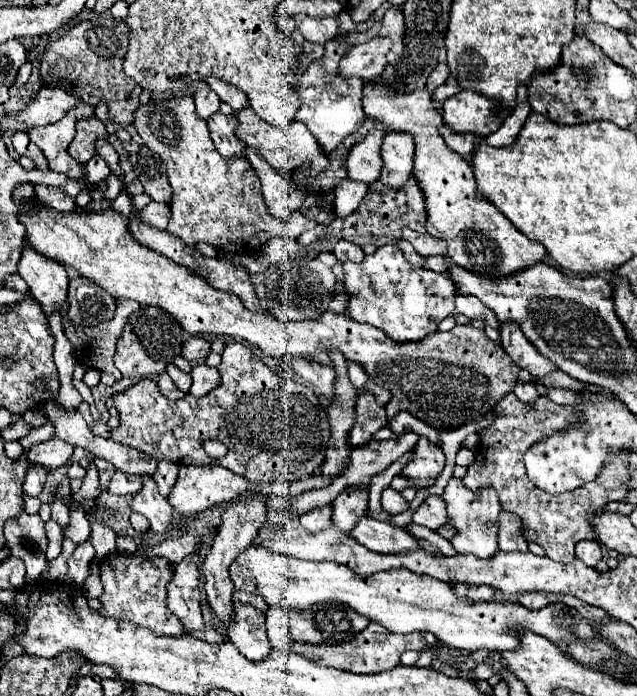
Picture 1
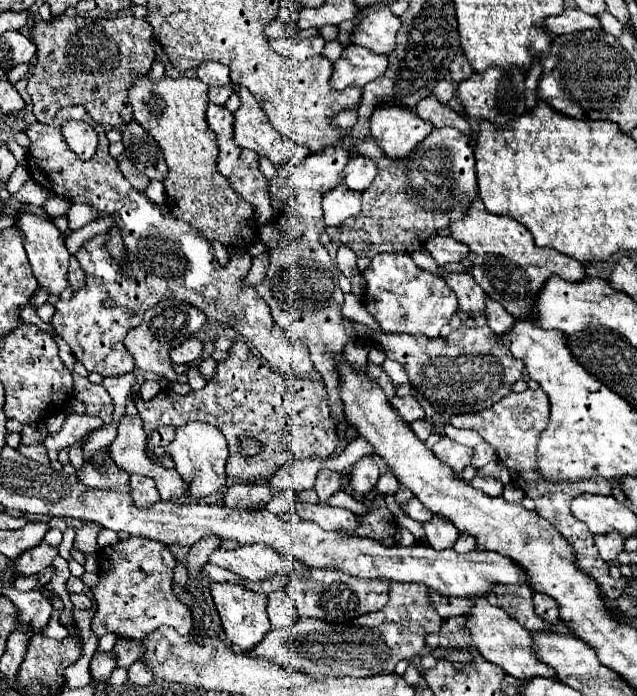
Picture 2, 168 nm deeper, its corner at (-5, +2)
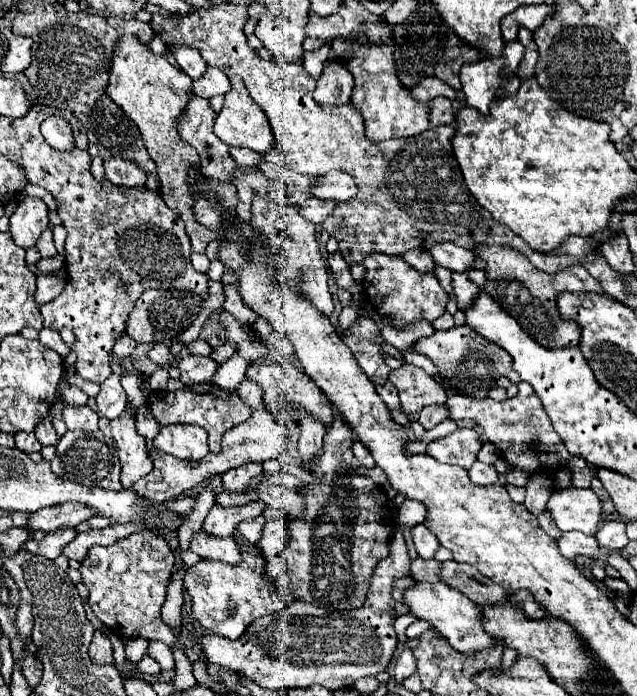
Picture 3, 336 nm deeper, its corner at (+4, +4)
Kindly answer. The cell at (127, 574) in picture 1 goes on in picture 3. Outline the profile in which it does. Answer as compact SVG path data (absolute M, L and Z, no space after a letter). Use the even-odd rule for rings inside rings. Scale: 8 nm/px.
M148 531L124 537L108 547L90 547L80 565L82 581L90 591L88 607L120 639L158 639L173 648L179 642L160 619L160 609L166 601L174 563L176 557L170 545Z

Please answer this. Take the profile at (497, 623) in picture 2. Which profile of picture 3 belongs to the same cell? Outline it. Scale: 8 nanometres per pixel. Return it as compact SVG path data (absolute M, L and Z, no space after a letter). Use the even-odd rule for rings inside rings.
M436 581L436 583L414 583L404 591L404 603L408 607L408 613L412 613L416 619L424 619L428 621L434 629L438 629L456 651L462 653L474 653L480 649L486 649L492 645L492 637L484 631L482 621L480 621L480 613L482 609L472 603L464 593L460 593L458 589Z

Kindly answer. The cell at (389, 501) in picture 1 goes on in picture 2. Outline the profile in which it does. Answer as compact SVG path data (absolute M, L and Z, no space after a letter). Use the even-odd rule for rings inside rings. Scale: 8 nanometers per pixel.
M411 497L407 503L403 503L401 509L403 509L411 519L421 521L421 523L425 523L425 521L429 521L429 519L433 517L433 513L431 513L425 505L419 505L419 501L415 501L415 497Z

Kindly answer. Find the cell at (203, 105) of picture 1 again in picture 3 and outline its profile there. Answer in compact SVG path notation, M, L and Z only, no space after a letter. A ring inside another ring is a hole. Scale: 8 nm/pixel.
M208 67L206 73L194 81L194 87L192 87L194 95L198 97L204 97L204 99L210 99L214 95L224 95L230 91L230 81L228 77L216 69L216 67Z

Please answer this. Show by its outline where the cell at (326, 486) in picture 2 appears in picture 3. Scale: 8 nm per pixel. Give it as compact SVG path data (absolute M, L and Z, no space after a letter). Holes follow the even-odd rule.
M302 411L296 415L300 423L300 441L298 441L298 453L302 463L308 463L310 459L318 459L318 453L322 451L322 437L326 429L318 419L310 419L310 415L302 415Z

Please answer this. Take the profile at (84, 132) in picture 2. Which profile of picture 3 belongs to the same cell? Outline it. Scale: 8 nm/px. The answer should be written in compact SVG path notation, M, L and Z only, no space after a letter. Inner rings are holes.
M52 115L42 123L42 135L54 149L60 149L60 151L68 151L74 145L72 129L68 121L58 115Z

